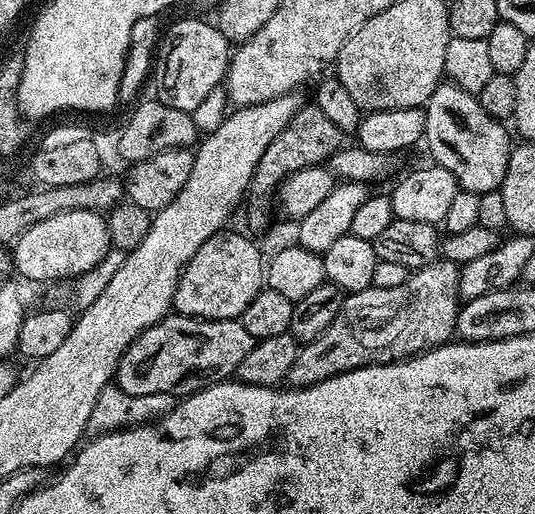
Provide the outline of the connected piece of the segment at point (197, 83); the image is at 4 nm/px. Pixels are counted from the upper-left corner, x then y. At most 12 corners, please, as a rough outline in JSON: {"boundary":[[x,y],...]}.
{"boundary":[[176,21],[156,52],[157,100],[193,113],[225,81],[231,41]]}

